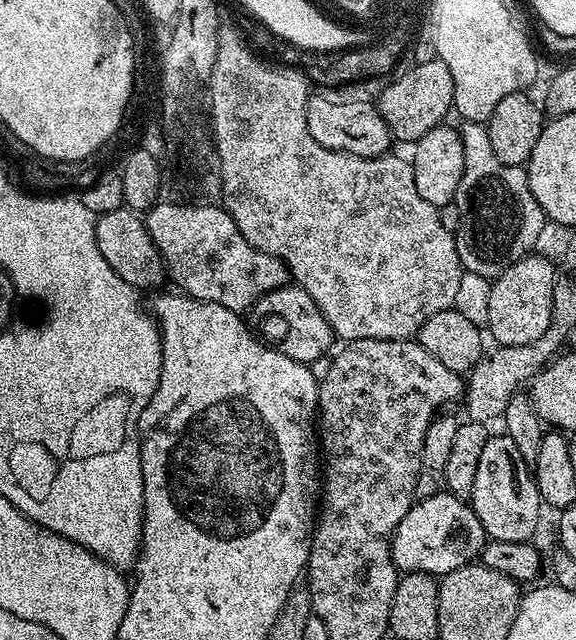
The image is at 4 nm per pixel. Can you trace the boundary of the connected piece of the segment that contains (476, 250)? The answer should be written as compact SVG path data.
M467 121L461 125L464 176L460 176L460 188L456 188L453 200L456 208L460 208L460 224L453 231L454 247L465 273L493 280L537 247L534 245L548 219L540 204L536 204L536 196L532 196L525 169L496 160L485 125Z

